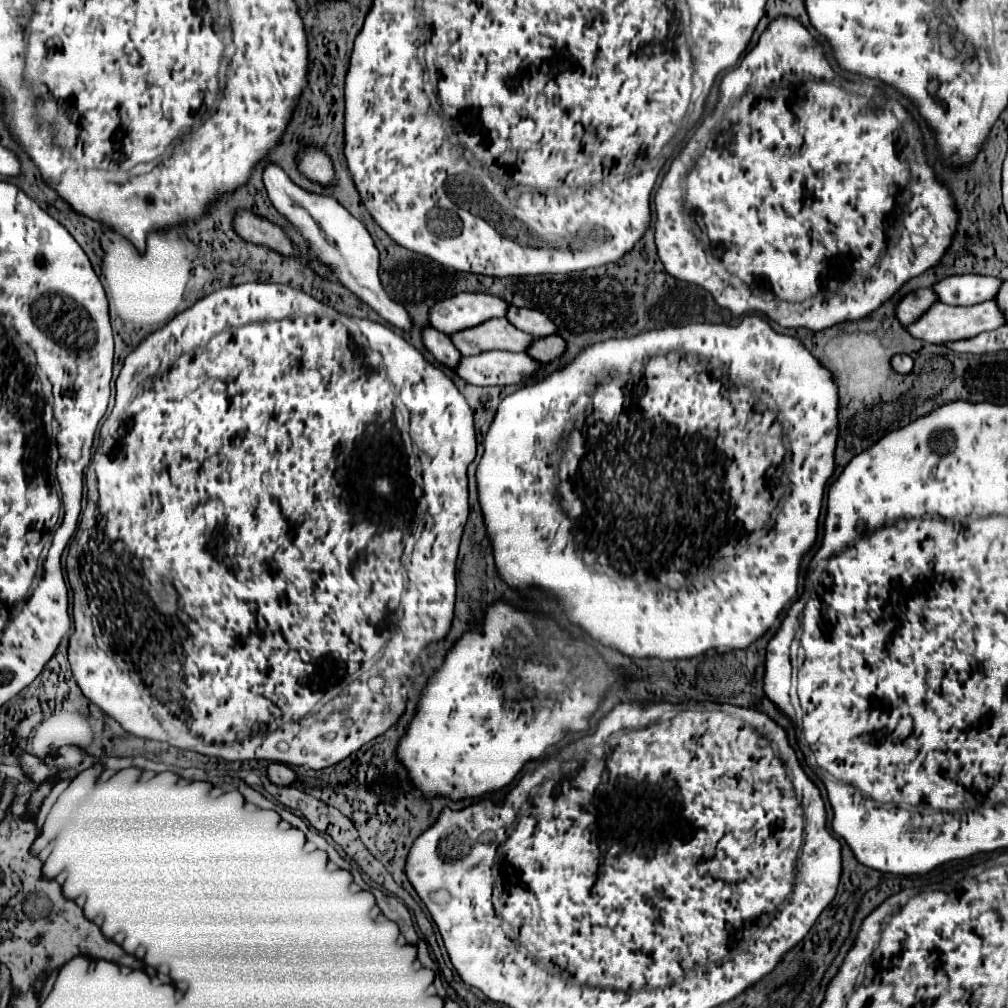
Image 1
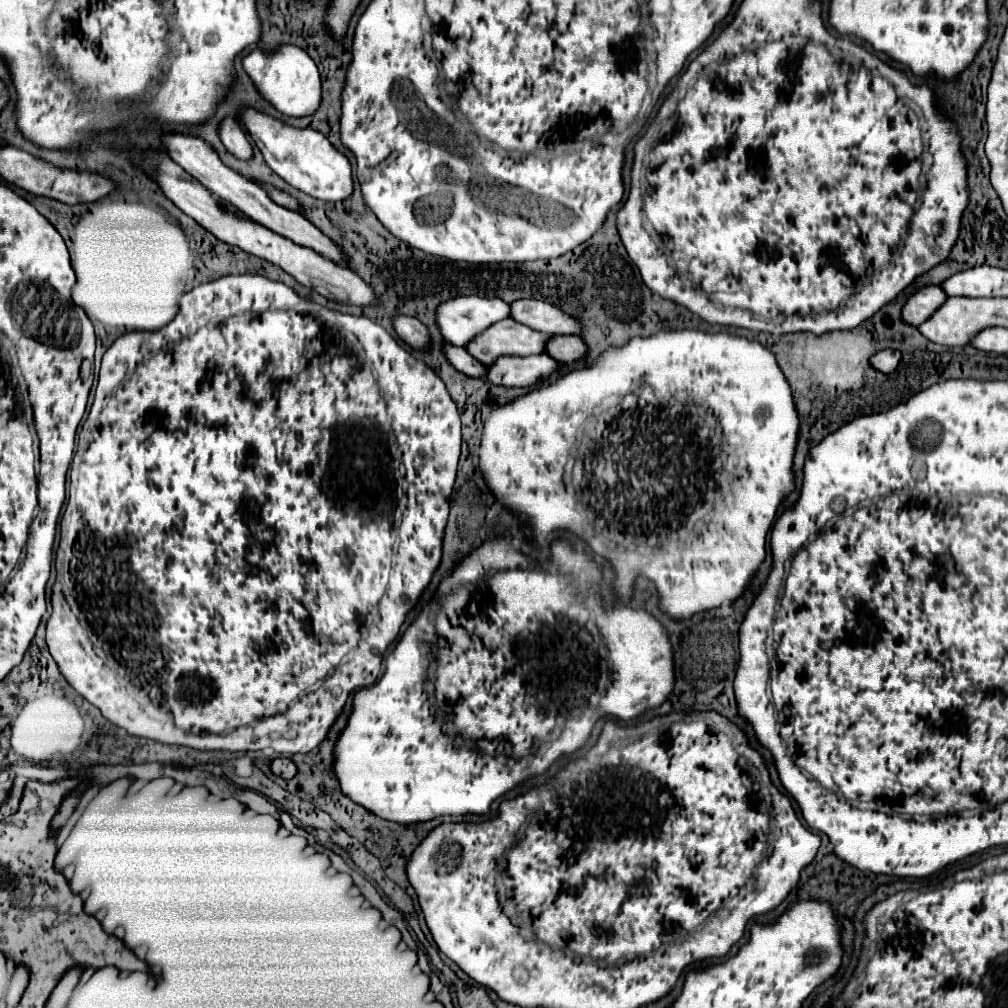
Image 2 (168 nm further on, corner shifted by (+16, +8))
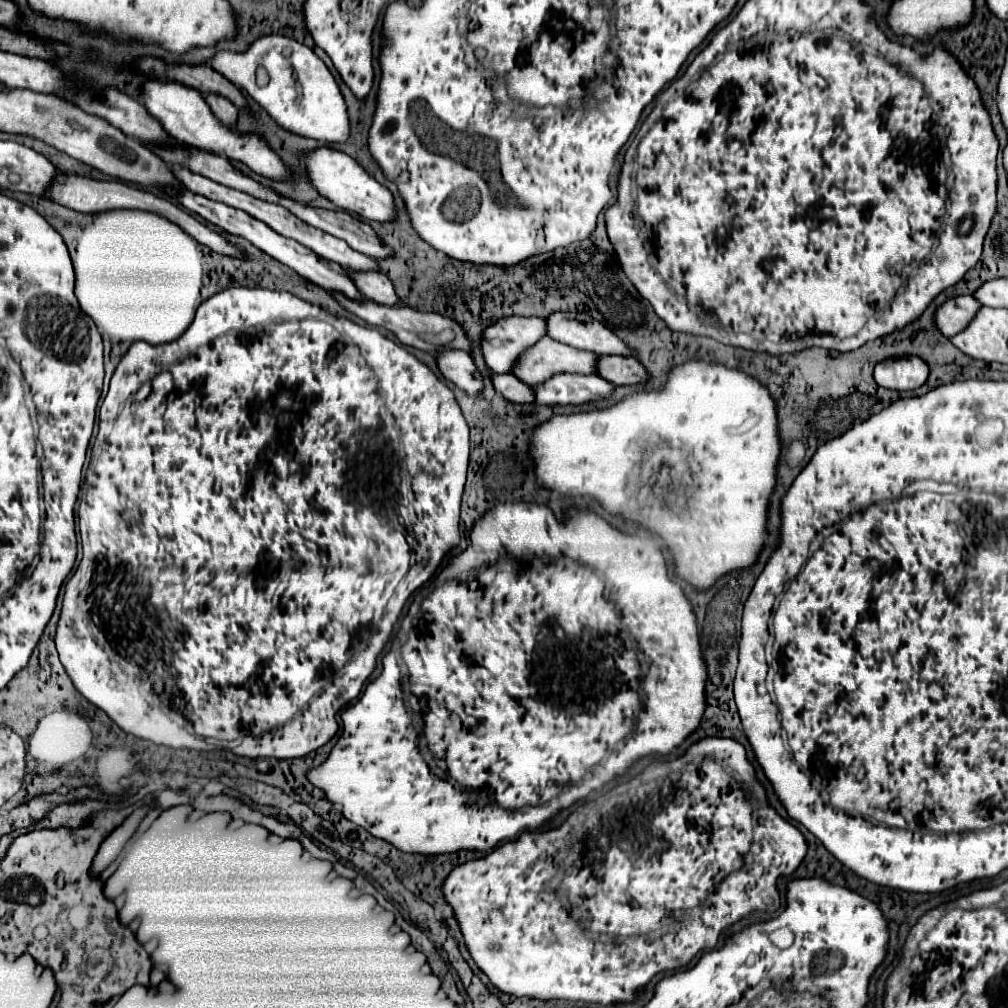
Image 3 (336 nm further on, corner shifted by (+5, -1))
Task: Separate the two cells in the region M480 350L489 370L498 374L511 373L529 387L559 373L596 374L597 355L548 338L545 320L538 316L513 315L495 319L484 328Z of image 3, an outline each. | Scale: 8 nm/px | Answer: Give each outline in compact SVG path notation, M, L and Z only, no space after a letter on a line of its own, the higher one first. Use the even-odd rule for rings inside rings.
M513 315L495 319L484 328L483 360L493 373L510 373L522 352L542 336L546 336L544 318Z
M542 336L522 352L510 373L530 387L559 373L596 374L597 359L591 352Z

